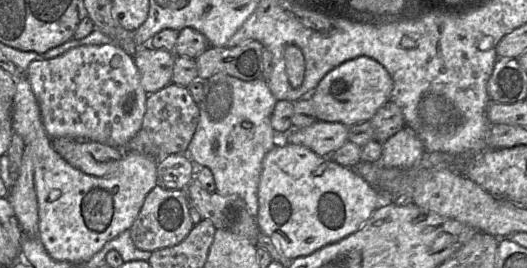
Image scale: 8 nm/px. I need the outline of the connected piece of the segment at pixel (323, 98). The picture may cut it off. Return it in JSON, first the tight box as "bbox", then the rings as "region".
{"bbox":[310,56,393,126],"region":[[[359,56],[329,71],[310,94],[318,121],[339,122],[346,126],[371,120],[377,110],[390,101],[393,81],[376,60]]]}

